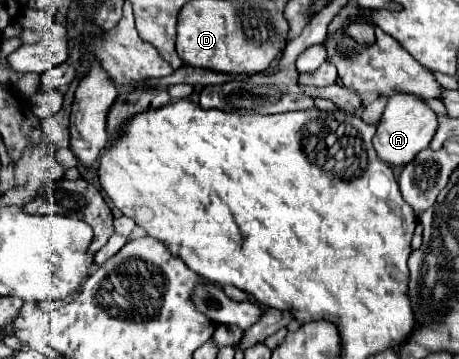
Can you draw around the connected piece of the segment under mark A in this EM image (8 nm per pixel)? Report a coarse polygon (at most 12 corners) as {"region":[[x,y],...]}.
{"region":[[411,94],[389,96],[373,146],[389,166],[409,164],[437,130]]}

